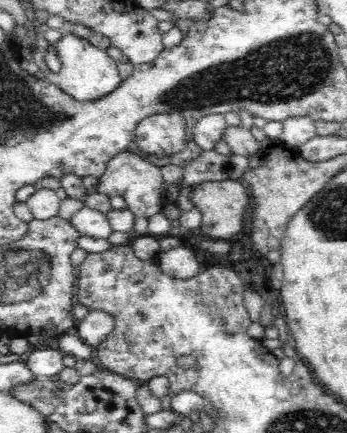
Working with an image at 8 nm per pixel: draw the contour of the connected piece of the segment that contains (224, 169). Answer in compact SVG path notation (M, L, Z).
M200 150L198 158L186 162L182 178L183 189L200 182L220 182L220 180L240 180L248 168L249 159L238 154L223 155L214 150Z

